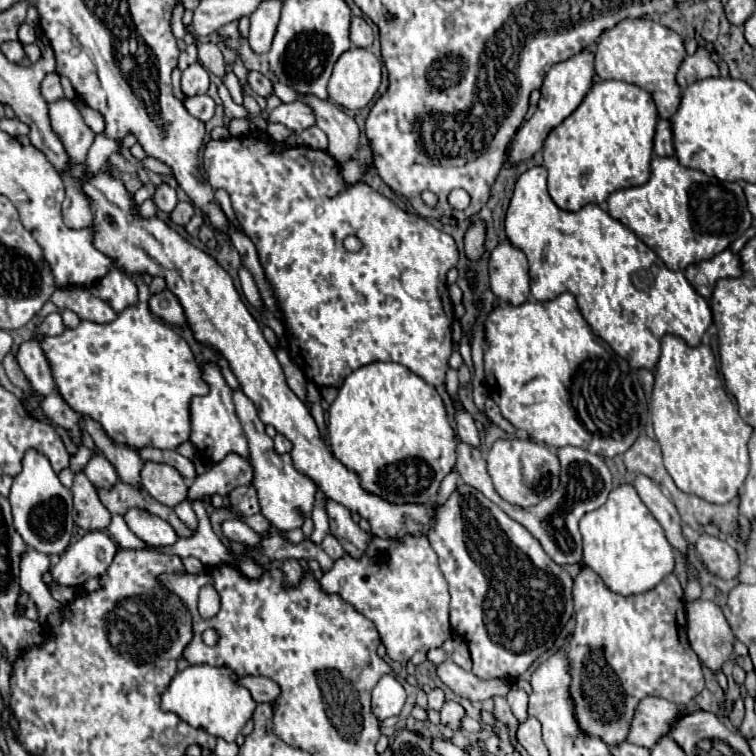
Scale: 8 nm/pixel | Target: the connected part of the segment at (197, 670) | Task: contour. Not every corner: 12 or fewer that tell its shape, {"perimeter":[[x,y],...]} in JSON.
{"perimeter":[[191,665],[161,709],[235,741],[257,703],[229,667]]}

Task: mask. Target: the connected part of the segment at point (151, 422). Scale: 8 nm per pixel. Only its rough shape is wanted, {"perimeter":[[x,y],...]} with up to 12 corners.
{"perimeter":[[139,305],[41,349],[59,395],[131,449],[189,439],[209,387]]}

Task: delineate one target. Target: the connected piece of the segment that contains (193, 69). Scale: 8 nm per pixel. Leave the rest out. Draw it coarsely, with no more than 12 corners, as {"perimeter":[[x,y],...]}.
{"perimeter":[[201,63],[181,75],[181,91],[189,97],[207,93],[209,73]]}

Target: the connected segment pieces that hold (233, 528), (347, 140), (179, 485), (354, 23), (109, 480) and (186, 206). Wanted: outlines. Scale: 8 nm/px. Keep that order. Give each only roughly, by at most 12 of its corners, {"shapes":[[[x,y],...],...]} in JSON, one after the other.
{"shapes":[[[241,519],[223,521],[221,531],[249,547],[259,545],[259,535]],[[313,95],[313,107],[317,127],[329,137],[327,153],[339,163],[357,153],[355,119],[331,101]],[[147,461],[143,489],[167,507],[187,499],[189,485],[171,465]],[[363,17],[351,19],[349,37],[357,47],[371,47],[375,35]],[[97,453],[85,475],[97,489],[119,481],[115,467]],[[179,201],[169,213],[175,225],[187,225],[193,217],[193,205]]]}

